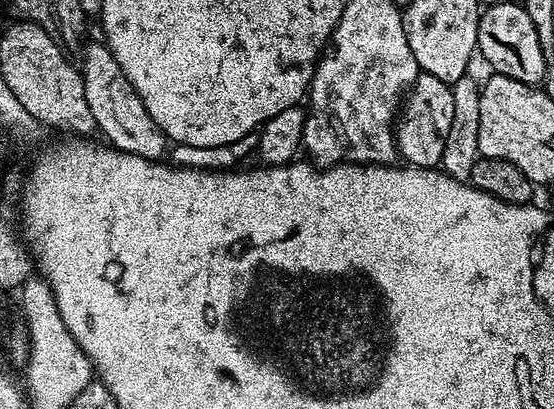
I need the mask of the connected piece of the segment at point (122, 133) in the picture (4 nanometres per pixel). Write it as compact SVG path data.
M97 40L87 46L88 43L82 50L84 63L80 62L78 67L84 78L86 101L96 121L95 129L104 133L103 137L122 152L143 158L163 159L170 146L169 139L165 138L150 112L146 112L146 104L142 104L138 92L128 83L128 77L122 72L118 60L114 60L103 41Z

